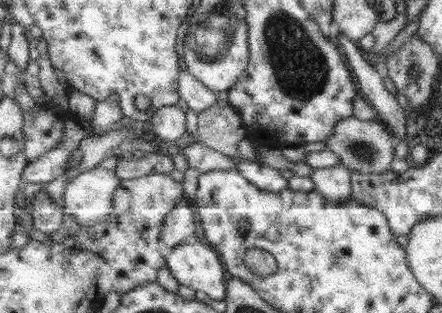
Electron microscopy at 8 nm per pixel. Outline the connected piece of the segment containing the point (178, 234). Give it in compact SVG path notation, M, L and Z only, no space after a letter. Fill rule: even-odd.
M180 203L167 215L161 239L164 245L174 247L192 241L195 234L193 210L186 203Z

